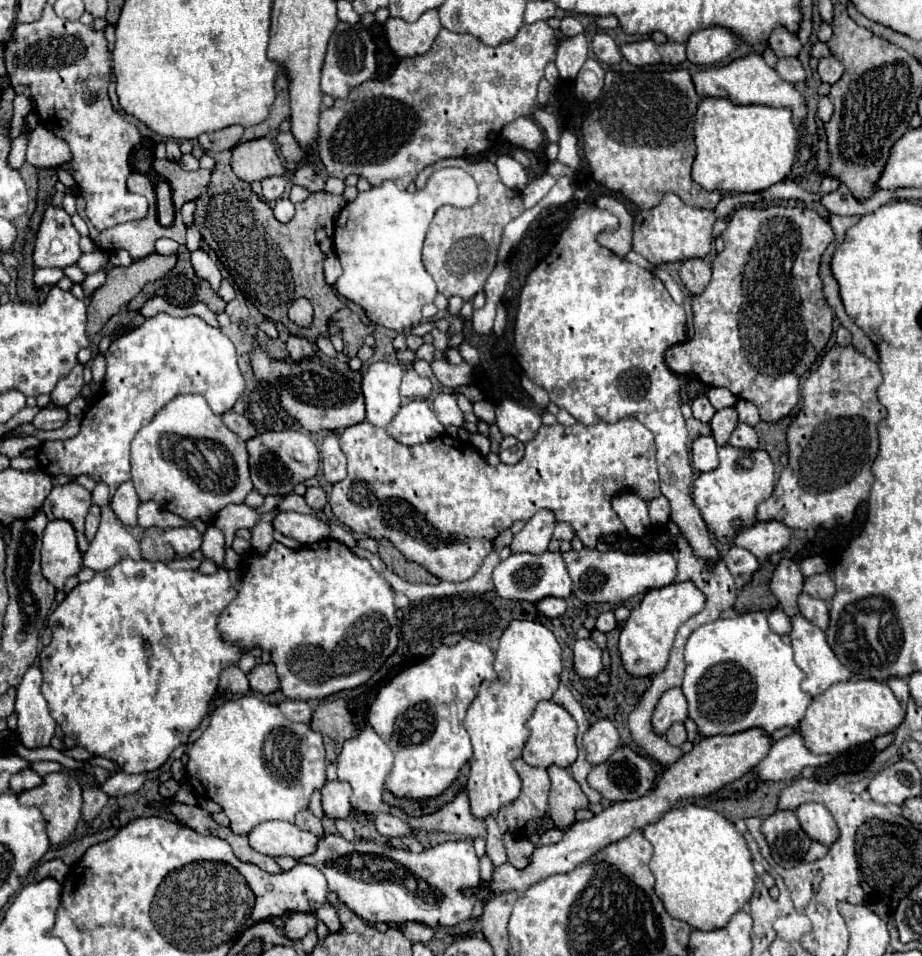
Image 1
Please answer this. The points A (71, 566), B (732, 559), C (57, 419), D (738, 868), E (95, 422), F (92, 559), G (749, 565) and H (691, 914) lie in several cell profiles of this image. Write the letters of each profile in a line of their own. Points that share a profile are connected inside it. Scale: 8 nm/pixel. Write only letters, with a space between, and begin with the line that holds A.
A
B G
C
D H
E
F

